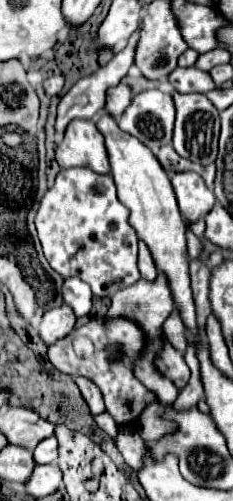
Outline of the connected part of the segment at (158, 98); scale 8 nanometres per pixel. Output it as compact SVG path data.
M149 89L133 97L117 125L121 131L137 137L145 147L157 153L161 145L171 143L173 121L173 97L169 93L161 93L159 89Z

